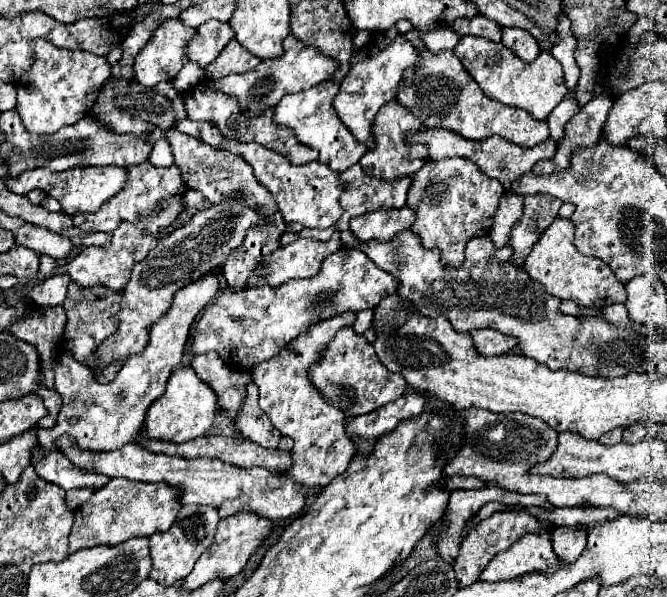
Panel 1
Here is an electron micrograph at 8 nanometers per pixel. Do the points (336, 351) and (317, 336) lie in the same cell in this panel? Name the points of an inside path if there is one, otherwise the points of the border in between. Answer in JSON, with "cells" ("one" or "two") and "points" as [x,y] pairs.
{"cells":"two","points":[[334,406],[327,404],[323,395],[319,394],[319,391],[311,384],[307,376],[307,370],[319,360],[327,344],[343,326],[352,326]]}

